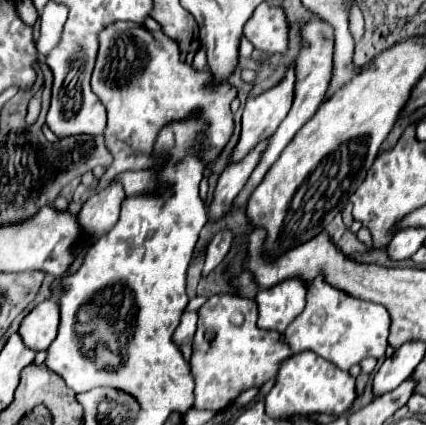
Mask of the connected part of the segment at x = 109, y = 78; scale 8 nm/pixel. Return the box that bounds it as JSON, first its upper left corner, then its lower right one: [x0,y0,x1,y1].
[67,22,237,214]

